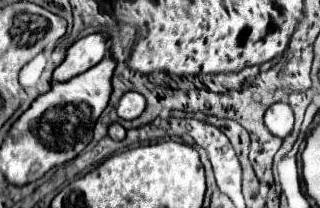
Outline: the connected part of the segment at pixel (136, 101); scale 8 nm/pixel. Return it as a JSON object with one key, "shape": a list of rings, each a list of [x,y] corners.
{"shape":[[[128,92],[128,94],[122,96],[122,100],[120,100],[116,110],[118,110],[118,116],[122,120],[134,120],[144,112],[144,108],[146,108],[144,96],[138,94],[138,92]]]}

